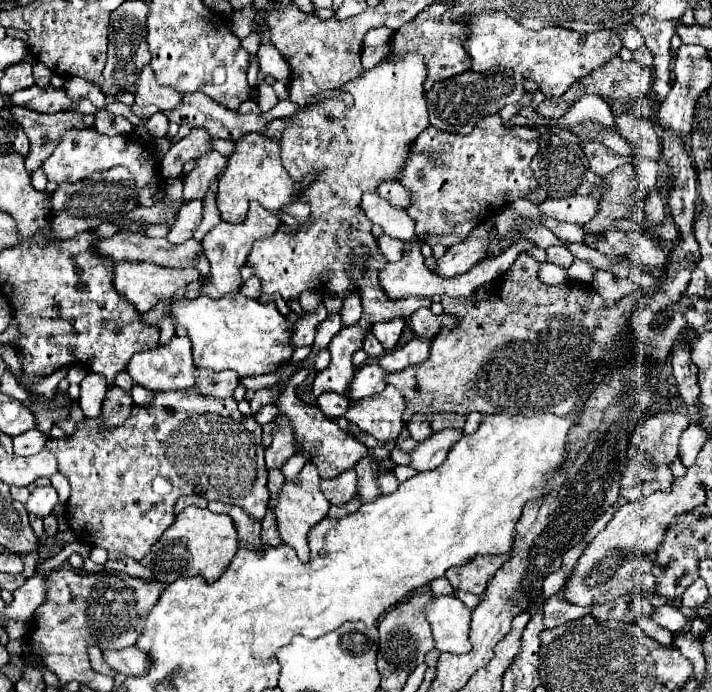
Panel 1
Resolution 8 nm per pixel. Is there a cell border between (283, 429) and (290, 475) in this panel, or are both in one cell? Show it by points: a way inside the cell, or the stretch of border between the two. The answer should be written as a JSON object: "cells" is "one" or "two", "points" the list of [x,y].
{"cells":"two","points":[[281,470],[281,467],[285,465],[285,463],[291,457],[293,457],[294,454],[298,453]]}

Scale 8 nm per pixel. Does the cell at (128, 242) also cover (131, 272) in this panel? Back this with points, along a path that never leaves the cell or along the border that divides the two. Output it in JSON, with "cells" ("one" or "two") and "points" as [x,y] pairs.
{"cells":"two","points":[[114,262],[122,260],[132,262],[146,261],[161,267],[193,268],[197,269],[200,273],[200,280]]}

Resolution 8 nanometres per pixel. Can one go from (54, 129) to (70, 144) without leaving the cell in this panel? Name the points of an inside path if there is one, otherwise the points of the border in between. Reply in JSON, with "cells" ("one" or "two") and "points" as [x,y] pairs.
{"cells":"two","points":[[42,168],[45,159],[53,153],[65,133],[73,129],[92,128]]}

